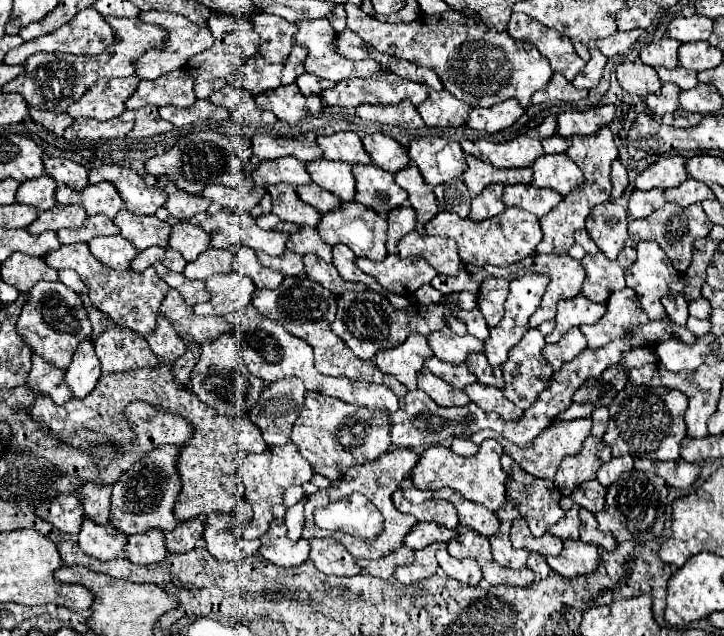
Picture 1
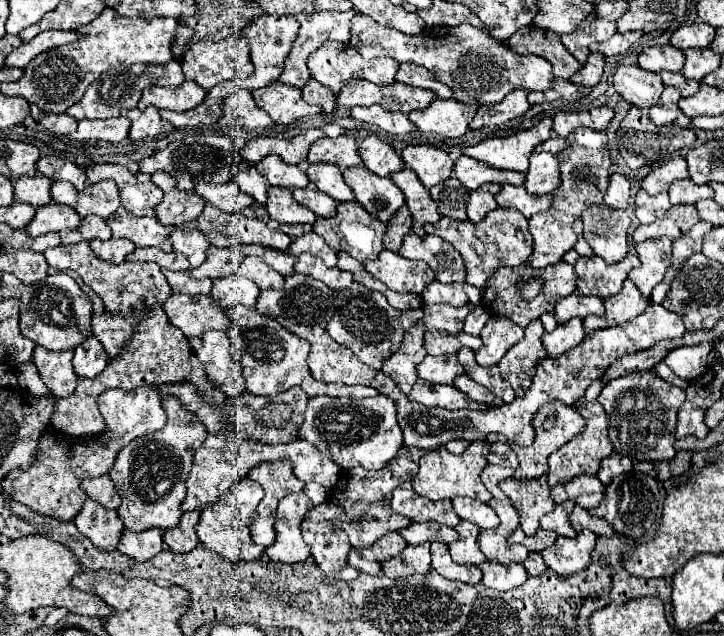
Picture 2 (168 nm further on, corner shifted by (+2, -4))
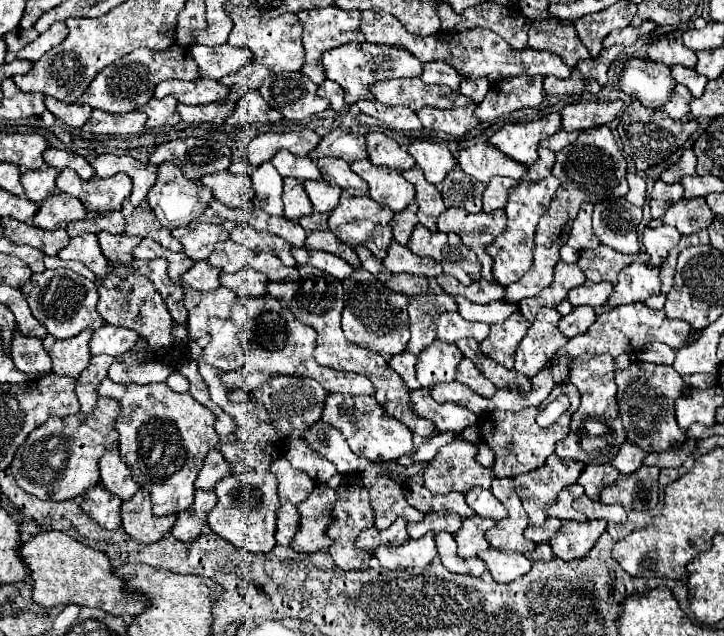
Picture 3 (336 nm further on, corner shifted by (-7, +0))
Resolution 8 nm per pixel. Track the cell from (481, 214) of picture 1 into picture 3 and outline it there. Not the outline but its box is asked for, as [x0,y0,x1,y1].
[483,177,515,213]

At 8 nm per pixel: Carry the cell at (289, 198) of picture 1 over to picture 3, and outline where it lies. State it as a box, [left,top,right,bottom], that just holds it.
[283,177,313,219]

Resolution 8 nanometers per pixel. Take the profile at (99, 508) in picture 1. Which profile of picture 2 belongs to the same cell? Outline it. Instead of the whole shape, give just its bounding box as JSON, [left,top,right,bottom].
[82,473,120,509]

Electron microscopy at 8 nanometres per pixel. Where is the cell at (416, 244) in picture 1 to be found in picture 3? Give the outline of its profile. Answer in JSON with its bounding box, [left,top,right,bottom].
[409,225,481,285]

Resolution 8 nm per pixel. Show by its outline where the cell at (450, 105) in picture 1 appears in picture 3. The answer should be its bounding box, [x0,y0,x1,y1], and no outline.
[417,103,479,137]

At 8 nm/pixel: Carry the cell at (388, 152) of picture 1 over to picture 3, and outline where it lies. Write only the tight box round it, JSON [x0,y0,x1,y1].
[367,133,415,171]

